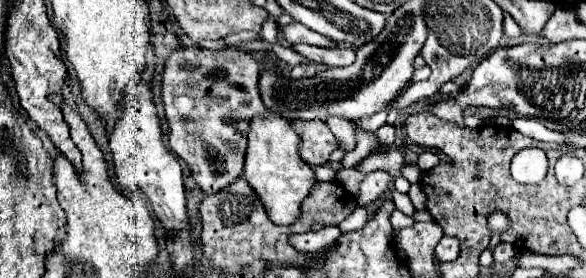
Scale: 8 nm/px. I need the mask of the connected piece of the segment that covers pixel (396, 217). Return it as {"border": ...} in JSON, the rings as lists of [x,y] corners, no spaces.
{"border":[[[394,210],[394,212],[390,214],[390,222],[392,222],[394,228],[406,228],[406,226],[412,226],[416,220],[414,220],[412,216],[402,214],[400,210]]]}

